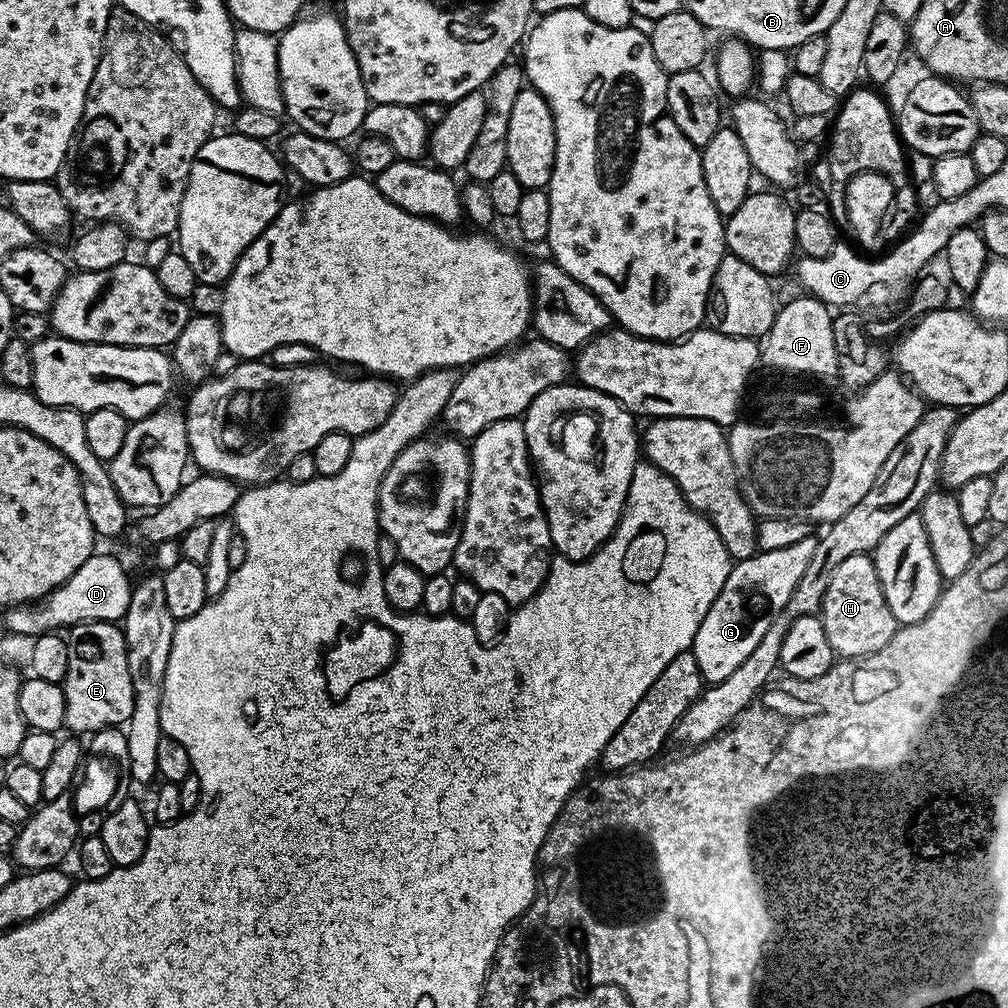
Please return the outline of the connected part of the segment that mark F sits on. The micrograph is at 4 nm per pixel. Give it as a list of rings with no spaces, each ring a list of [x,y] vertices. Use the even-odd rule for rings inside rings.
[[[801,294],[789,304],[780,304],[768,335],[762,340],[760,359],[763,367],[777,368],[780,372],[801,372],[804,376],[835,377],[838,373],[838,354],[834,350],[832,318],[833,313],[830,311],[829,305],[823,304],[815,296]]]

